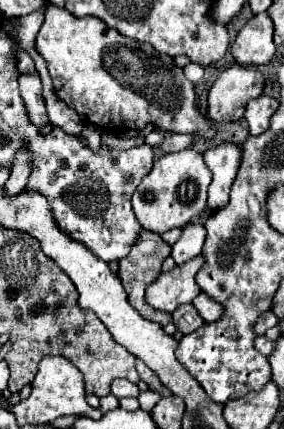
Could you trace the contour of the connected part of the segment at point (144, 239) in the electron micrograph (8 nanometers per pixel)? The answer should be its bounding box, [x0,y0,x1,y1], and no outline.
[118,230,172,326]

